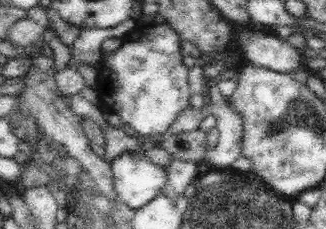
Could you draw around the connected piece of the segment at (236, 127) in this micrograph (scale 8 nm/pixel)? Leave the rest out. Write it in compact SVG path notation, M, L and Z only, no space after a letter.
M206 78L206 81L213 115L217 118L216 128L219 130L219 143L215 145L215 149L209 148L206 161L215 165L217 169L230 169L239 157L243 157L245 122L239 113L227 106L225 98L217 87L217 82L209 78Z

